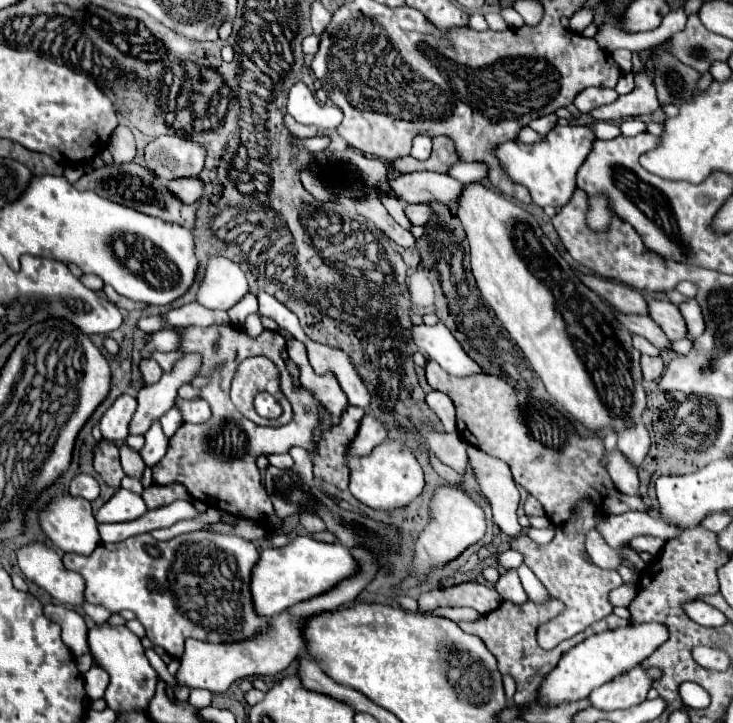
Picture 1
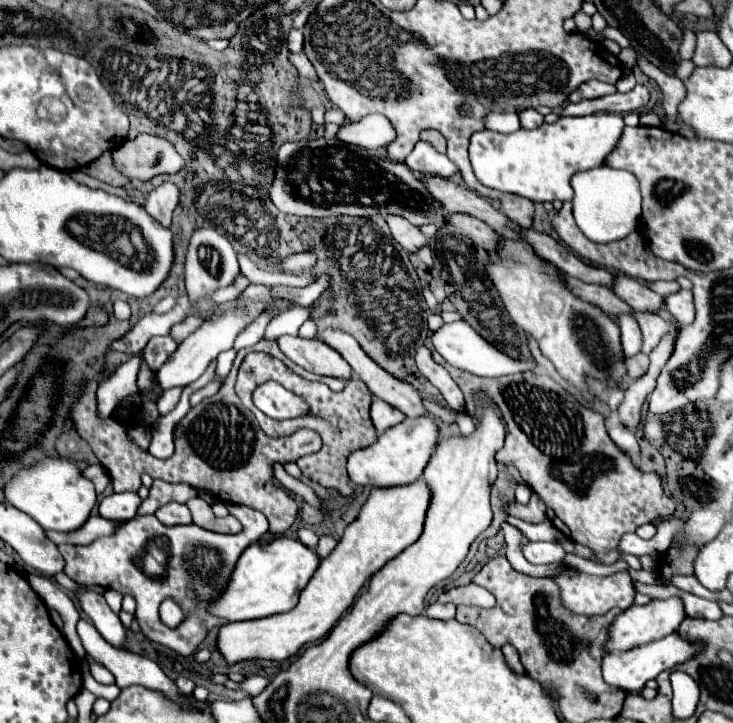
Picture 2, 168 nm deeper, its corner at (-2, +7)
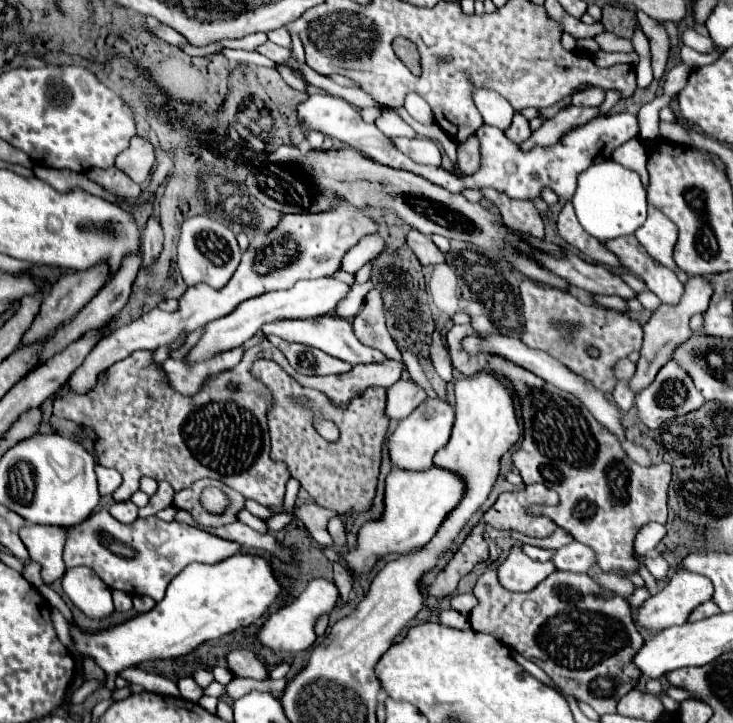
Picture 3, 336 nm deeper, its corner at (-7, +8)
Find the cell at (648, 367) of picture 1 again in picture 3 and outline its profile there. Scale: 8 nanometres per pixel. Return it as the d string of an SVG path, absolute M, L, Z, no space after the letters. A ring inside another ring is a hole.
M622 359L614 367L616 367L614 377L618 377L618 379L630 379L634 375L634 371L636 371L636 365L630 359Z

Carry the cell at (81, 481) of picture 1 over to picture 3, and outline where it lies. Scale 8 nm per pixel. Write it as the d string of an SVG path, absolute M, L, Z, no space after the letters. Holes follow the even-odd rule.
M96 465L96 475L98 475L98 491L100 491L100 495L110 495L122 483L122 477L120 477L120 473L116 469Z

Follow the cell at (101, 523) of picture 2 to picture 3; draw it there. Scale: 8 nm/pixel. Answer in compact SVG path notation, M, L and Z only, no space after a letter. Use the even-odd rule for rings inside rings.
M26 525L20 529L20 539L30 553L30 559L42 567L42 579L46 585L64 575L64 529L52 525Z

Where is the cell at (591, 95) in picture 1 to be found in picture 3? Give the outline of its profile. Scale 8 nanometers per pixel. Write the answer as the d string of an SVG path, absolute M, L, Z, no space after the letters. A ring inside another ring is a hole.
M588 87L584 91L578 91L572 95L572 105L582 105L582 107L598 107L604 101L604 91L598 87Z

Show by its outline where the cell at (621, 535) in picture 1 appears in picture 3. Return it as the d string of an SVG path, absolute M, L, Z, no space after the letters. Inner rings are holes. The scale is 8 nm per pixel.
M572 541L564 549L558 549L550 561L560 571L574 571L574 573L586 573L592 565L596 565L594 551L578 541Z

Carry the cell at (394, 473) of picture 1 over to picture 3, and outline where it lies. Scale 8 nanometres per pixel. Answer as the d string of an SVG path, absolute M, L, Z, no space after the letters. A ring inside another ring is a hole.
M426 399L422 401L408 417L404 417L400 421L400 425L396 427L394 435L390 437L390 459L396 467L402 469L412 469L412 471L424 471L430 469L434 463L434 453L438 449L442 449L444 443L448 443L450 439L450 431L452 431L452 423L454 423L454 407L444 401L444 399Z

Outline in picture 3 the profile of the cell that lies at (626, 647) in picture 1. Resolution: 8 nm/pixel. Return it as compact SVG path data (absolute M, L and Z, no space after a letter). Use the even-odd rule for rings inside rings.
M676 571L660 593L656 593L642 607L638 607L638 625L650 631L662 631L672 625L682 625L686 623L688 615L704 601L710 601L712 595L714 595L714 587L708 577L692 573L692 571Z

